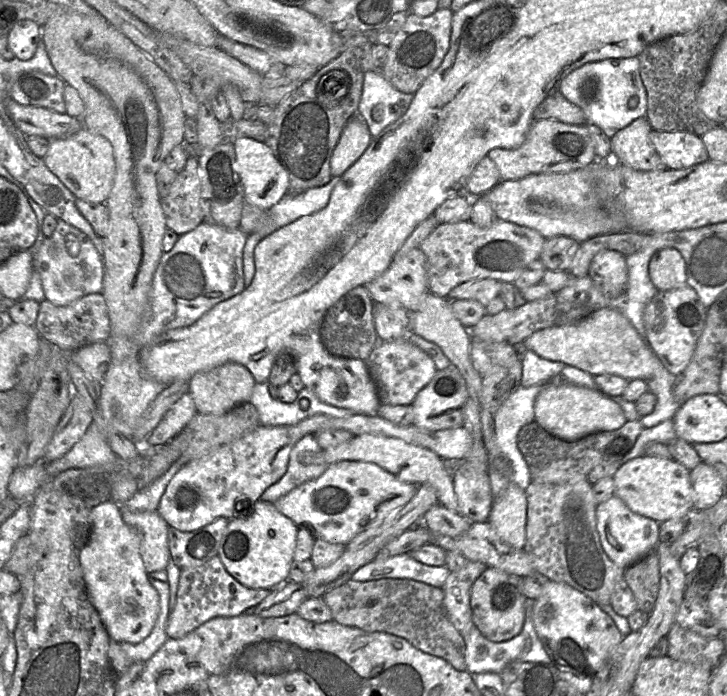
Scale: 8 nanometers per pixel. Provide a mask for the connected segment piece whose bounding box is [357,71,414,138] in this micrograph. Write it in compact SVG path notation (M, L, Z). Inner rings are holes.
M366 71L357 114L367 124L374 138L388 125L399 119L409 108L413 99L414 94L400 92L380 72ZM396 103L400 105L400 109L393 111L392 107ZM377 105L383 107L383 115L379 121L375 120L372 115Z

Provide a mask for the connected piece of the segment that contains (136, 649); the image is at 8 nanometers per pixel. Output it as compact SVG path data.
M150 577L150 582L159 594L160 611L151 633L141 642L132 644L118 642L132 663L147 662L167 641L166 632L169 617L170 586L167 582Z

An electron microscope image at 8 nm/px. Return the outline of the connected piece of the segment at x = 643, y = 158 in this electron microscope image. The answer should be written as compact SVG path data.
M647 117L637 118L625 128L612 133L611 157L615 162L640 171L662 171L667 167L650 140L652 127Z

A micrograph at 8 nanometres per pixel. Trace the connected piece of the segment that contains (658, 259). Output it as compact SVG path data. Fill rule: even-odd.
M675 248L655 252L649 261L648 273L658 291L668 291L686 284L685 261Z

